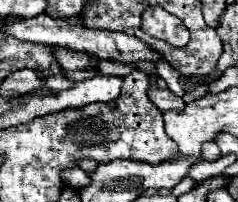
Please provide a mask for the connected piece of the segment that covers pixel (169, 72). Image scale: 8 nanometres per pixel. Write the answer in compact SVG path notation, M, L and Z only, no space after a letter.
M160 59L160 61L154 61L154 67L156 67L156 73L168 83L168 89L176 95L184 95L182 91L182 85L180 85L180 73L166 61L166 59Z

